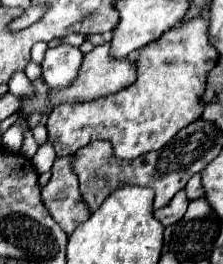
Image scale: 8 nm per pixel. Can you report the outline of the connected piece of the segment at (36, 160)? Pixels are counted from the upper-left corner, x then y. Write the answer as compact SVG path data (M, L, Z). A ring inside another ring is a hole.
M48 139L44 145L40 145L40 149L36 151L36 155L32 157L32 163L34 163L34 167L36 167L38 173L46 173L46 171L50 171L54 159L56 159L54 141Z

